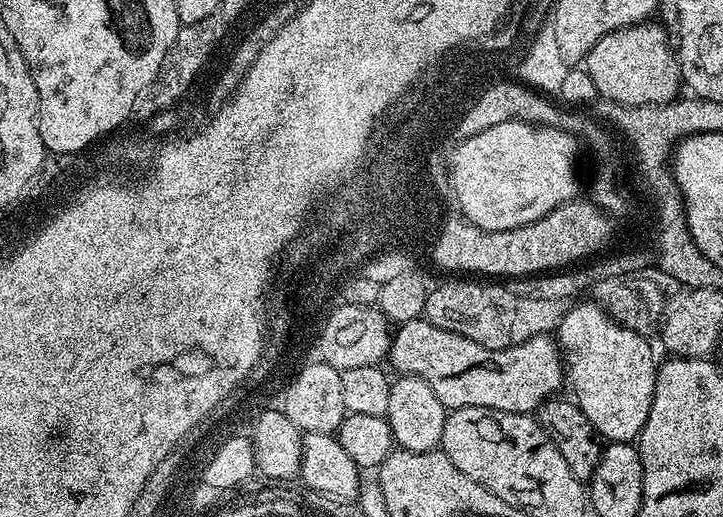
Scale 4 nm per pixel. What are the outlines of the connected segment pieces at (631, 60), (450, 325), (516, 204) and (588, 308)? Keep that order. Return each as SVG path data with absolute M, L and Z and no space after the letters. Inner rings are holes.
M657 22L631 24L617 32L607 32L590 50L586 67L590 78L594 78L597 97L613 100L619 104L671 104L682 92L680 62L674 44L668 41L664 28Z
M448 278L445 284L429 291L423 319L428 320L435 328L462 334L490 350L507 348L514 340L515 306L518 296L511 287L503 288L500 284L503 283L481 282L476 278Z
M509 120L507 124L486 130L484 136L466 138L454 154L450 182L460 203L459 215L482 230L501 232L538 222L538 218L550 214L550 210L573 203L580 188L576 181L576 155L580 146L581 141L566 130L545 128L542 124L527 124L521 120Z
M582 302L573 303L572 305L576 305L568 313L565 311L558 321L558 343L566 369L567 383L569 385L572 383L573 393L571 392L571 395L582 410L582 414L586 414L586 418L590 418L597 433L605 441L635 441L650 414L658 360L652 357L652 348L645 337L620 325L605 312L600 304L595 302L578 303Z

